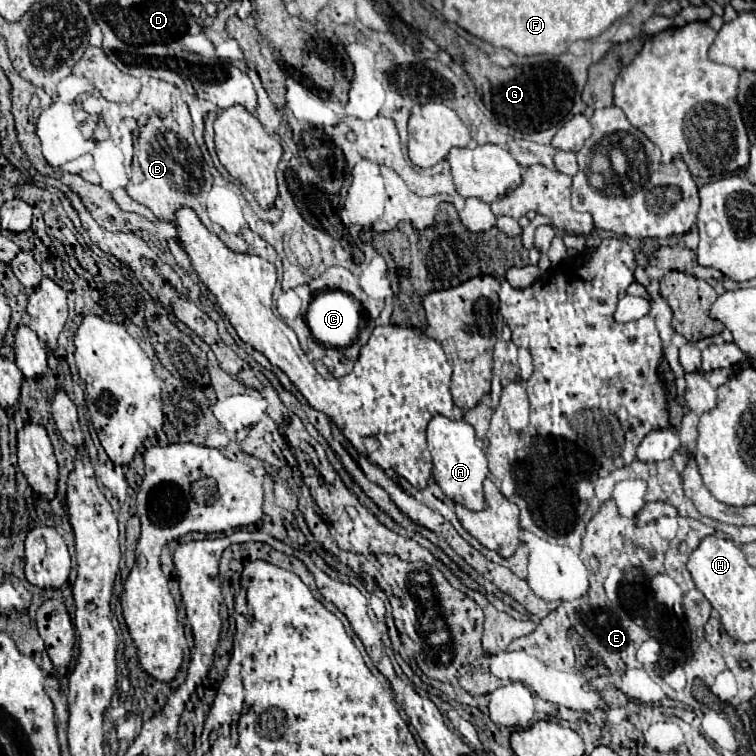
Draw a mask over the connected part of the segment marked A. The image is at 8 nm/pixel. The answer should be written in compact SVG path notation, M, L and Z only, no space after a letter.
M441 414L433 416L427 426L429 452L433 456L433 478L447 498L467 506L469 510L483 510L483 480L489 476L485 452L477 446L475 428L465 420L449 420Z

